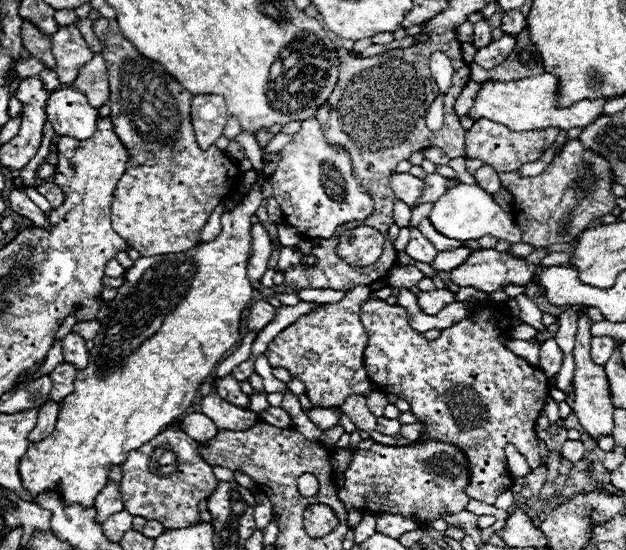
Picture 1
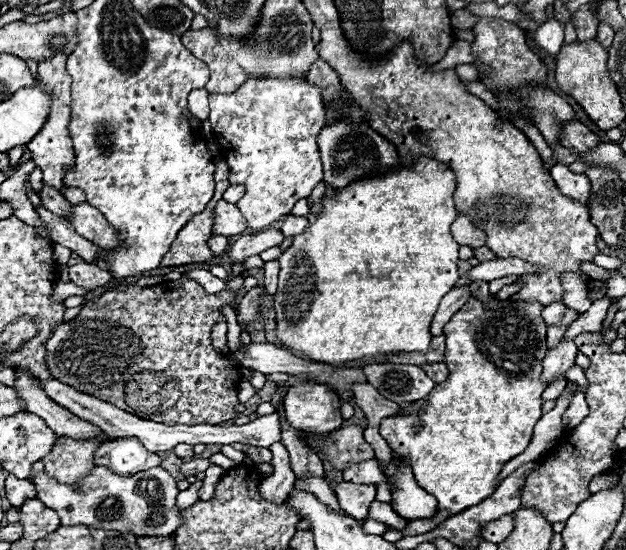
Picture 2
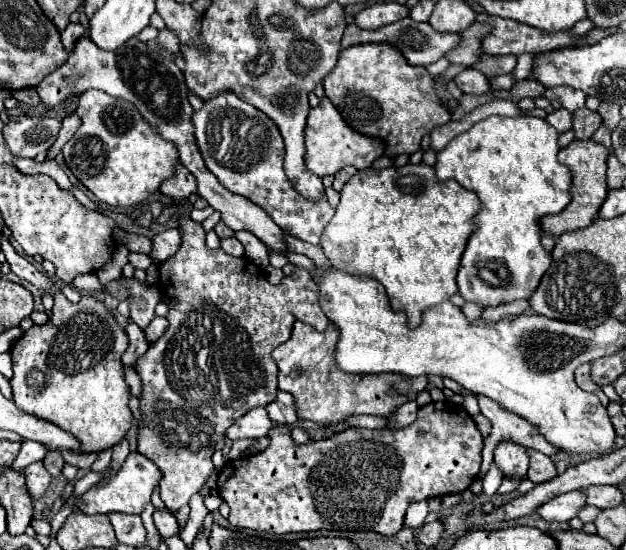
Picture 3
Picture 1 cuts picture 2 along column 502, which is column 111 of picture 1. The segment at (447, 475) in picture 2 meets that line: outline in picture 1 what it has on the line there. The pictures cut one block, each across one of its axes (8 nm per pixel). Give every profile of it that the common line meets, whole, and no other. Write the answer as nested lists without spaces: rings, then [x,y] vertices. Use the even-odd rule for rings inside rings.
[[[258,180],[232,212],[222,214],[222,232],[216,240],[198,244],[186,252],[142,256],[126,270],[126,282],[118,288],[112,300],[114,306],[108,306],[106,322],[100,322],[100,330],[92,340],[90,364],[78,374],[74,392],[62,400],[54,432],[40,442],[32,442],[20,460],[20,476],[32,496],[60,482],[62,500],[66,504],[90,506],[108,482],[108,468],[122,464],[130,450],[144,446],[158,436],[164,426],[178,420],[192,404],[200,384],[214,372],[224,352],[236,346],[242,310],[252,298],[246,264],[250,254],[250,216],[264,200],[260,184],[262,180]]]

